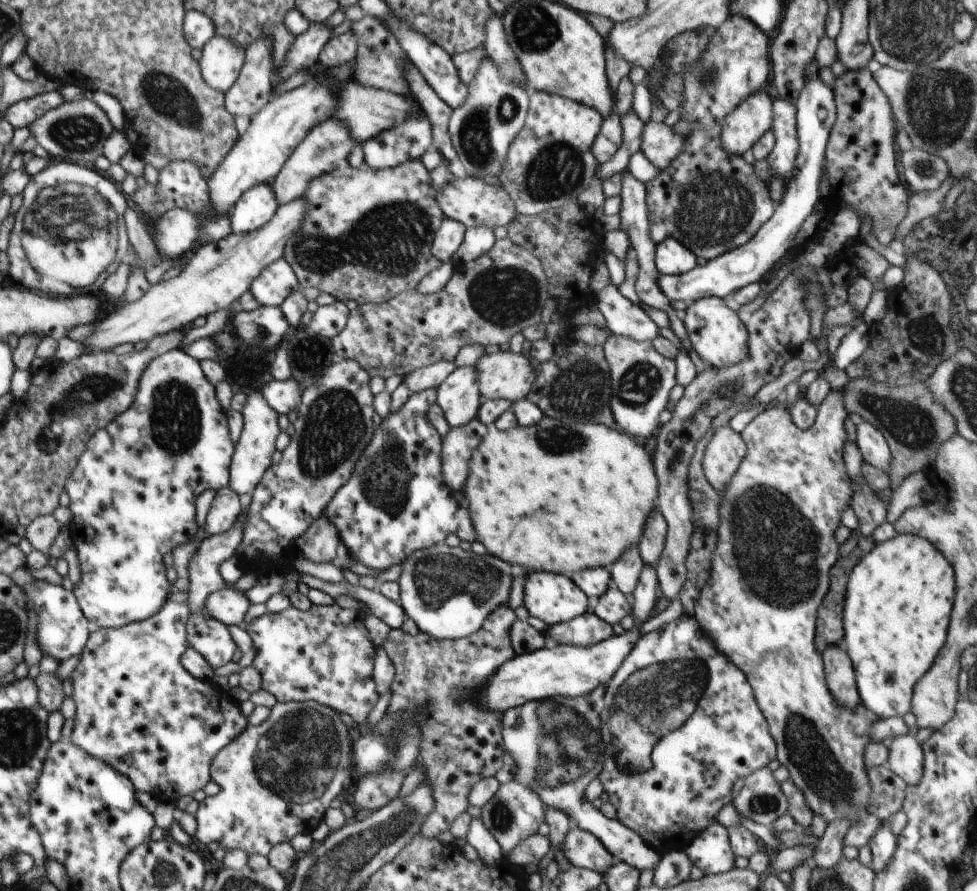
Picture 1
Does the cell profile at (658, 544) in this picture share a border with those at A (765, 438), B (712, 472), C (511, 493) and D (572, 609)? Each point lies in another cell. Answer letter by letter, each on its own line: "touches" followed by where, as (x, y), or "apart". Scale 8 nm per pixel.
A: apart
B: apart
C: touches (644, 527)
D: apart

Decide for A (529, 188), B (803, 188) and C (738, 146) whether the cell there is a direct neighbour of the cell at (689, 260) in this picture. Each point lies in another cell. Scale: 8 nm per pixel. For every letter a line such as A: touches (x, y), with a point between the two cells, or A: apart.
A: apart
B: touches (678, 274)
C: apart

